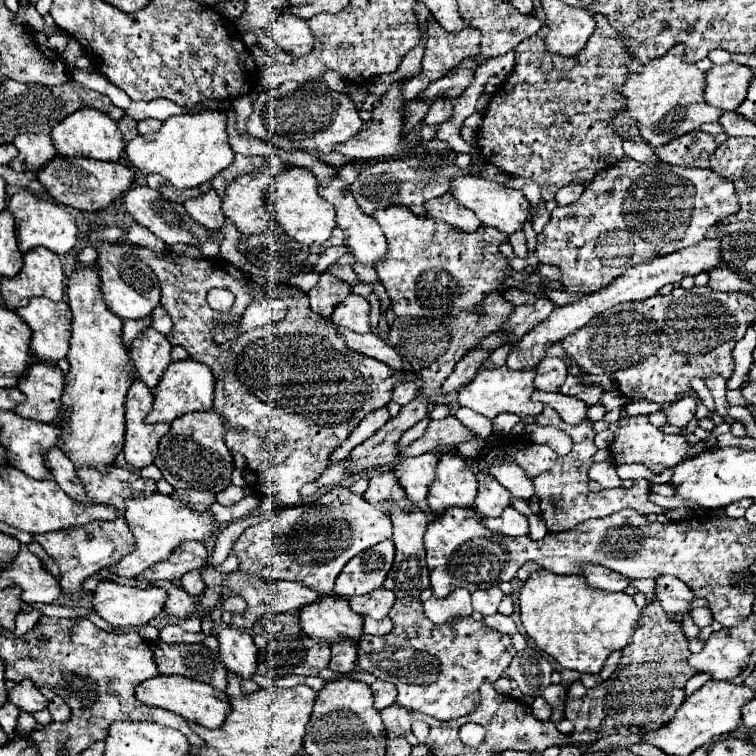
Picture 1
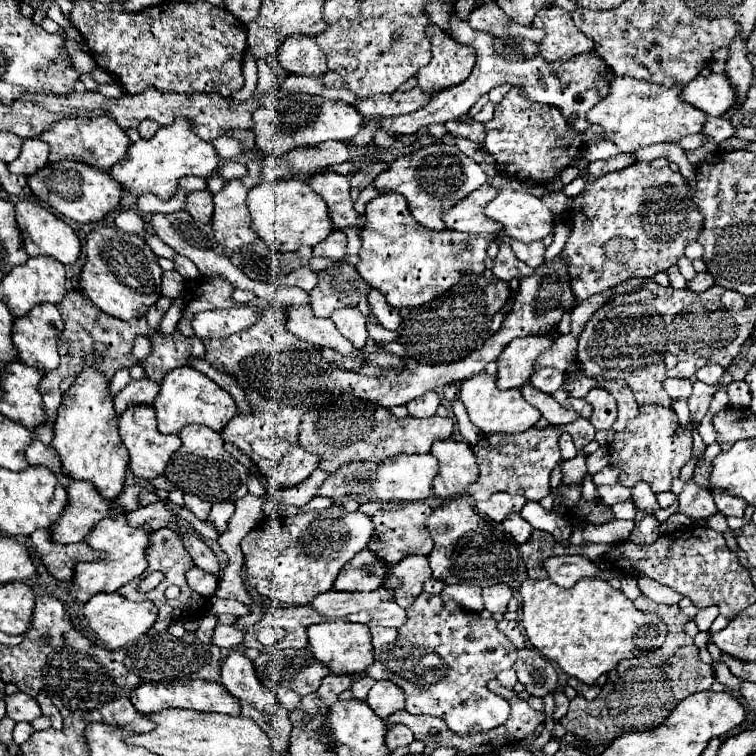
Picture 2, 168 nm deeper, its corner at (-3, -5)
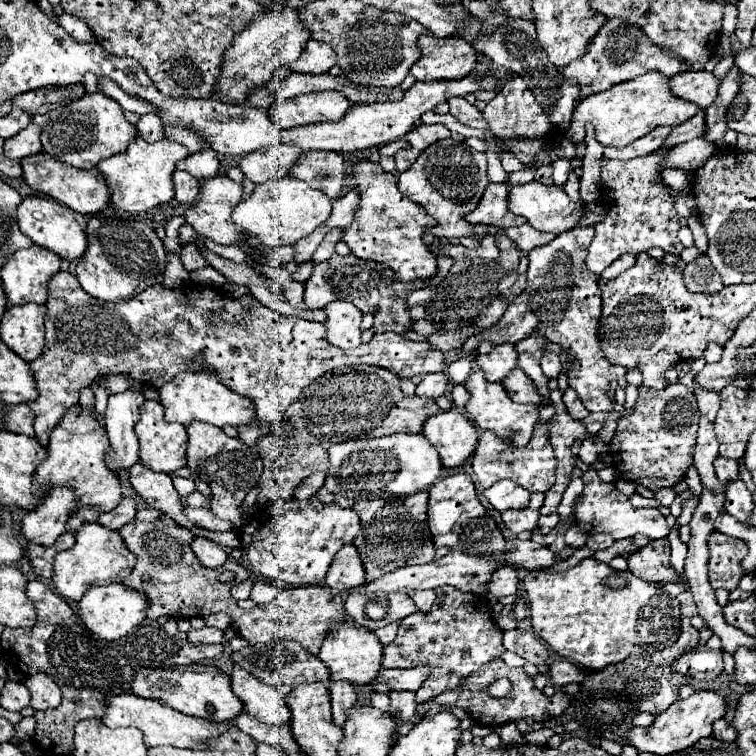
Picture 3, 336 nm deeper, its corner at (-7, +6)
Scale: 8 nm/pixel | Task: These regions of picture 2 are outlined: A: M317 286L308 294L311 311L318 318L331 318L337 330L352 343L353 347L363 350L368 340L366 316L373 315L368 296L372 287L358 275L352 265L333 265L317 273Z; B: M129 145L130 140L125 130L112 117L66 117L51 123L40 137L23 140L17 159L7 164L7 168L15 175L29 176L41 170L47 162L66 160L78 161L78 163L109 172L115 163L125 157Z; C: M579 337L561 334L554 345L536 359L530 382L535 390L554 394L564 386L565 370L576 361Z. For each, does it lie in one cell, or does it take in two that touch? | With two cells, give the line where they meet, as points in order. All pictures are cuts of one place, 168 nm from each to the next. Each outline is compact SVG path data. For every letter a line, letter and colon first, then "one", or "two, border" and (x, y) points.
A: two, border (366, 315), (354, 307), (339, 307), (330, 317)
B: two, border (37, 138), (40, 138), (48, 145), (48, 161)
C: two, border (534, 371), (550, 366), (559, 368), (563, 372)

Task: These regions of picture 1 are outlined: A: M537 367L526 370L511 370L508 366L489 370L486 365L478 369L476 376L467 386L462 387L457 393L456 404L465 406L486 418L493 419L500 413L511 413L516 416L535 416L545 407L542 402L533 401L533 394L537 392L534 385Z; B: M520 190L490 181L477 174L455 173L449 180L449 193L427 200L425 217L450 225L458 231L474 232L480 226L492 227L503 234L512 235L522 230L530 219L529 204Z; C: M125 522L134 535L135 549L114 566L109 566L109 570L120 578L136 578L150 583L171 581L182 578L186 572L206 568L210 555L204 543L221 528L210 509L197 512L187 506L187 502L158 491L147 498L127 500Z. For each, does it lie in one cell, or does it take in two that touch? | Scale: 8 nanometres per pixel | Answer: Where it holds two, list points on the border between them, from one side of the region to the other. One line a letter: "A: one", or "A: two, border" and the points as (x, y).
A: one
B: two, border (449, 192), (462, 206), (471, 209), (483, 224)
C: two, border (203, 543), (197, 540), (184, 541), (167, 558), (157, 561), (135, 577)

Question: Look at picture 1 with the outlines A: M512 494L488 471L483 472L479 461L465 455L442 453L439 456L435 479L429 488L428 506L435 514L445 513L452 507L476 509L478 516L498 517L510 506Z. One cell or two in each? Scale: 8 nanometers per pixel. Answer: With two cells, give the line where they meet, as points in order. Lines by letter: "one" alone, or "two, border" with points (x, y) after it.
A: two, border (461, 455), (461, 459), (472, 471), (478, 484), (473, 501), (475, 508)

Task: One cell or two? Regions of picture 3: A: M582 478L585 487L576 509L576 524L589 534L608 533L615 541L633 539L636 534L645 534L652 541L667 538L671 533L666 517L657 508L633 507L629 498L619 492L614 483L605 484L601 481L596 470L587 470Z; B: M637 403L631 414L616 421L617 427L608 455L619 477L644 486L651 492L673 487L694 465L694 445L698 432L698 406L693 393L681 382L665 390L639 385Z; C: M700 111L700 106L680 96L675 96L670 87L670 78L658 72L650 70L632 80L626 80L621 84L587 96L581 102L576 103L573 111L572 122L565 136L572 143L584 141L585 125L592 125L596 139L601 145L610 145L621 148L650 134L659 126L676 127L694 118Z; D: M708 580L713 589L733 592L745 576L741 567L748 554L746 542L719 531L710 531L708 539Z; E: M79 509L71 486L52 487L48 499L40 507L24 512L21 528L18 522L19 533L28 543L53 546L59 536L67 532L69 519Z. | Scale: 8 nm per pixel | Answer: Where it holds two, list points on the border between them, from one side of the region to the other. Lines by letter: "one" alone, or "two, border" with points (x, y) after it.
A: one
B: one
C: one
D: one
E: one

